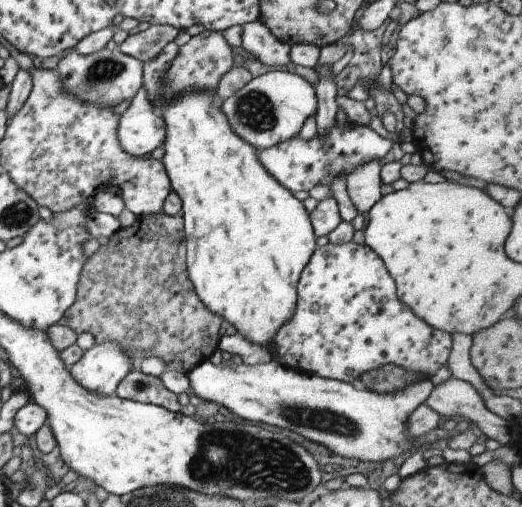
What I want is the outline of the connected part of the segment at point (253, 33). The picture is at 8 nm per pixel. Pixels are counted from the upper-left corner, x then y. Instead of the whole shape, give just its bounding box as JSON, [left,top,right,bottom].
[241,19,291,66]

